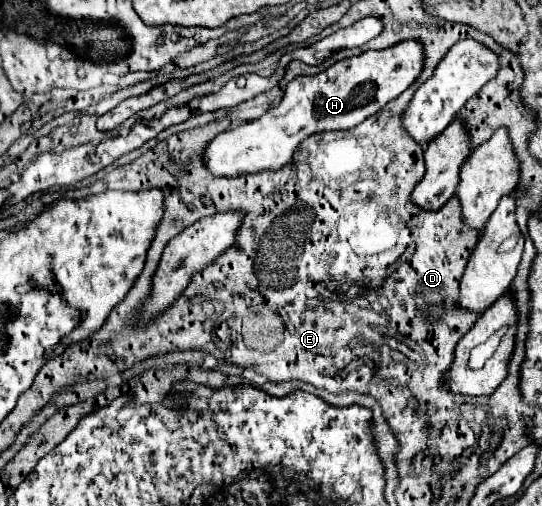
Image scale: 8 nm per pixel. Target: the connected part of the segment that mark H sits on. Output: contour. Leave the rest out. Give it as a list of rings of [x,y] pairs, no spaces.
[[[405,39],[383,51],[365,51],[357,57],[337,61],[327,71],[293,79],[281,103],[263,117],[219,133],[205,149],[205,165],[219,177],[257,173],[263,169],[281,169],[293,157],[295,147],[313,133],[353,129],[383,105],[399,97],[421,75],[425,63],[423,43]]]

